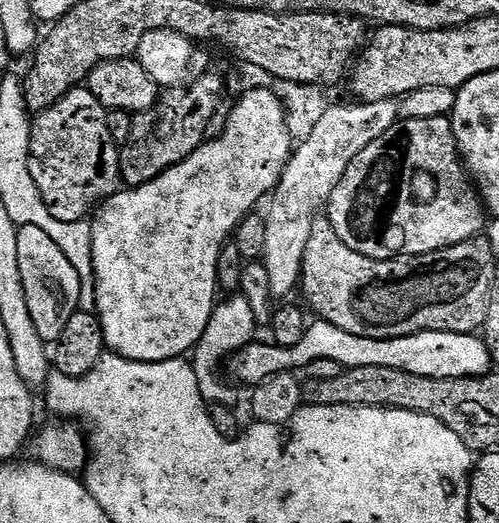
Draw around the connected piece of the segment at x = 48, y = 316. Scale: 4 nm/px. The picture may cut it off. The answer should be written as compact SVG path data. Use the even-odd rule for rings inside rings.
M35 226L18 227L17 251L20 255L20 280L24 286L24 300L28 302L28 312L40 332L40 340L53 344L60 340L68 320L77 314L80 307L80 272L72 268L68 256L60 252L56 240Z

